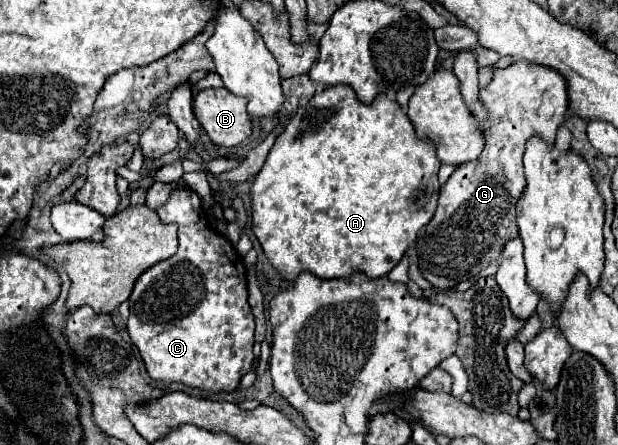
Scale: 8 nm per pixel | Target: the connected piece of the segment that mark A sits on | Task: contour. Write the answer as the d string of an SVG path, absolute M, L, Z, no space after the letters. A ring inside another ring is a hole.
M333 85L321 93L315 93L303 109L299 105L295 115L285 125L285 131L275 139L275 145L271 147L263 169L257 173L257 177L251 185L251 191L249 191L251 221L253 221L251 229L257 235L261 247L263 247L263 253L269 259L269 263L273 265L273 269L289 283L293 283L293 279L297 279L297 275L303 271L309 271L319 279L347 279L353 273L363 273L369 279L379 279L379 277L387 275L401 261L409 243L415 241L419 229L423 225L427 225L429 219L433 217L435 207L437 207L437 197L439 197L439 181L437 181L439 167L441 167L441 163L435 155L433 143L417 139L413 125L409 123L409 117L403 113L403 109L395 101L387 99L385 95L377 95L377 99L371 105L361 105L361 101L357 99L357 95L353 93L351 87Z

